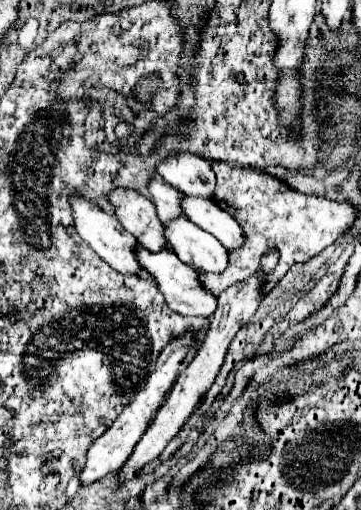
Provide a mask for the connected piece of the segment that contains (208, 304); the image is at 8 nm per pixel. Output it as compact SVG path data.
M135 247L133 249L137 263L141 265L141 269L153 277L153 281L157 283L157 289L161 291L161 295L165 297L165 303L179 315L197 315L197 317L209 317L215 311L217 299L207 293L201 285L199 285L199 275L195 269L189 269L189 265L183 265L183 261L179 261L179 257L175 257L175 253L171 253L169 249L161 249L159 253L151 253L143 247Z

